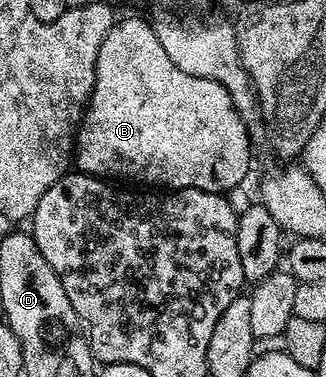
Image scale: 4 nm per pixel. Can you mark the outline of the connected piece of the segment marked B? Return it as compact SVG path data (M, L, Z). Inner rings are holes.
M120 19L113 27L105 34L105 38L101 42L101 50L97 50L97 70L95 71L95 85L91 91L91 101L87 104L87 110L83 114L83 121L79 124L79 127L75 133L75 151L73 153L73 164L78 171L86 172L90 175L100 178L114 178L119 182L127 182L123 180L136 180L136 185L139 186L159 186L155 184L164 184L162 187L167 190L178 190L181 188L196 188L202 192L218 192L220 194L230 193L230 188L235 188L243 179L247 176L247 171L251 168L251 140L247 137L247 131L249 131L249 125L246 120L240 116L238 110L233 106L233 98L229 98L229 94L223 86L221 86L215 80L209 78L197 78L193 74L185 74L185 70L179 69L177 66L173 66L173 62L169 59L169 54L165 54L165 46L161 46L161 42L157 38L154 27L150 23L146 24L143 20L123 20Z

